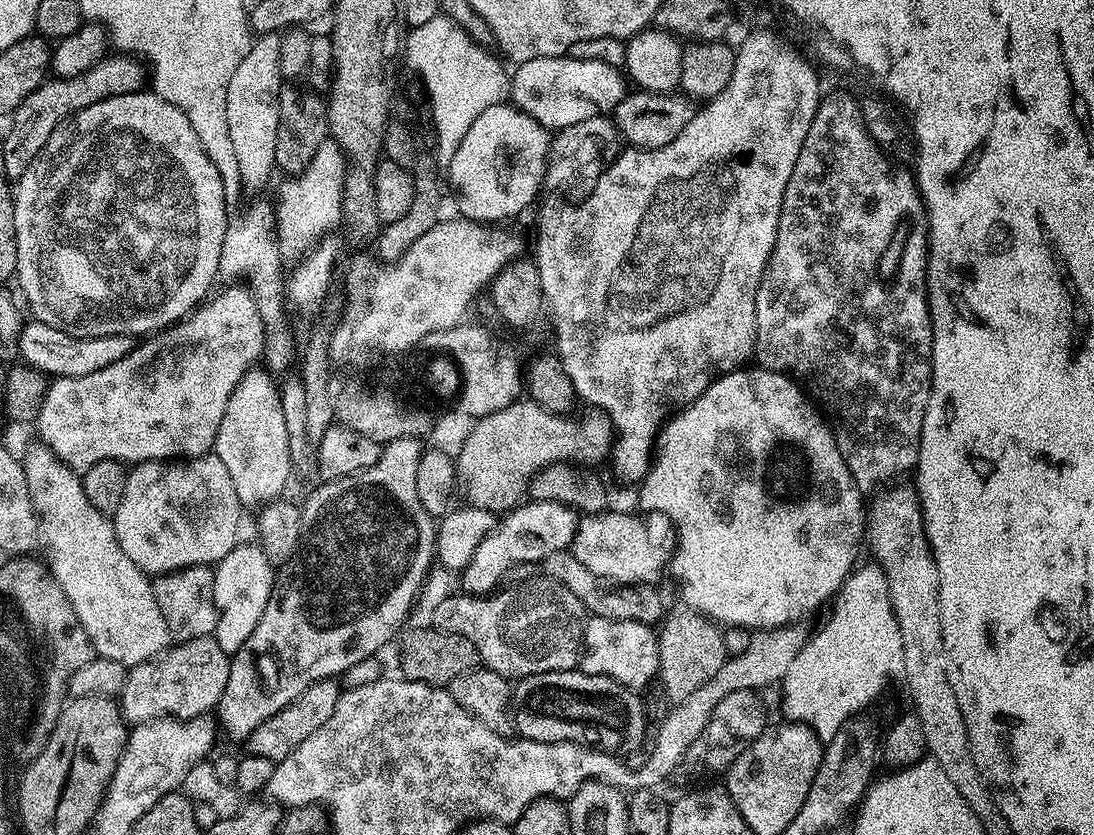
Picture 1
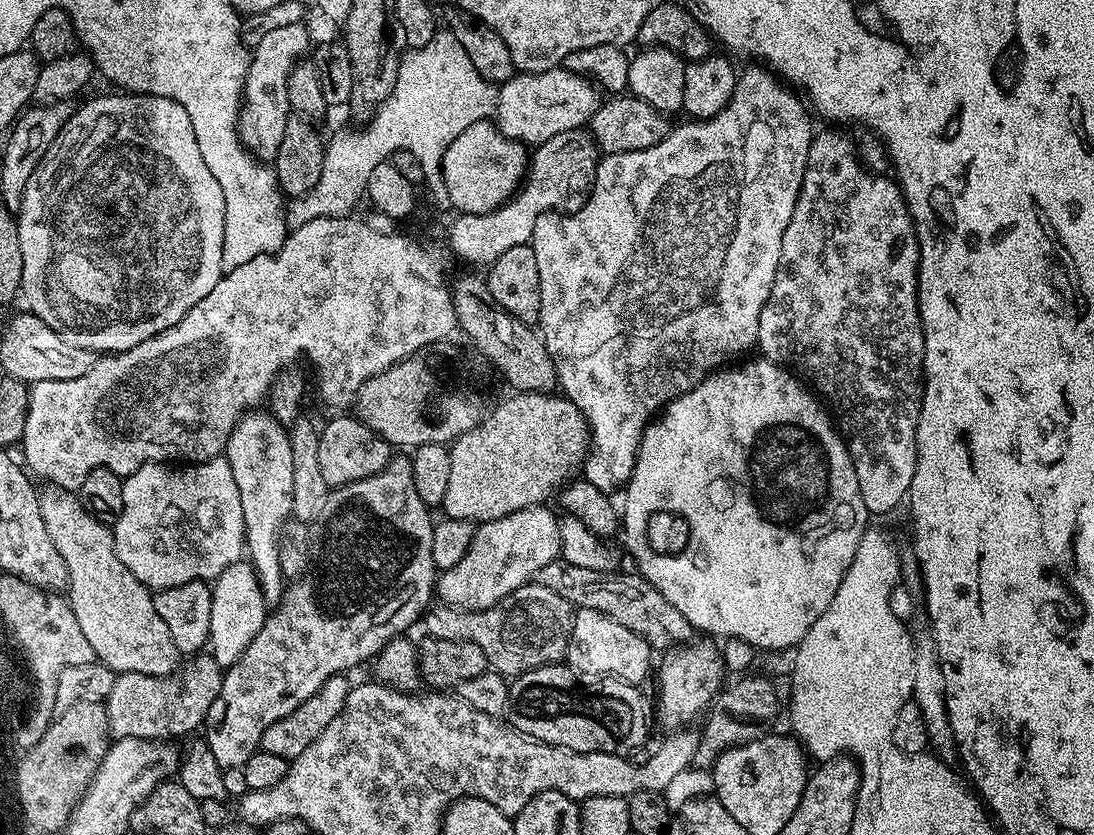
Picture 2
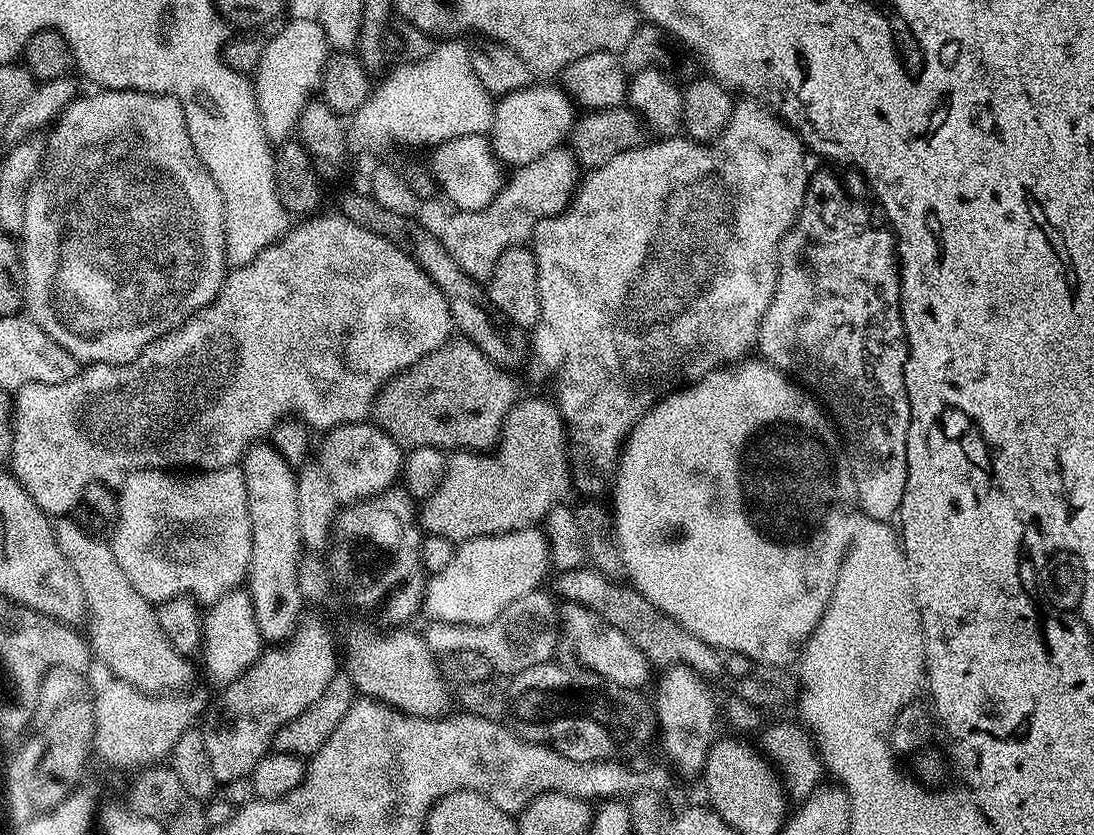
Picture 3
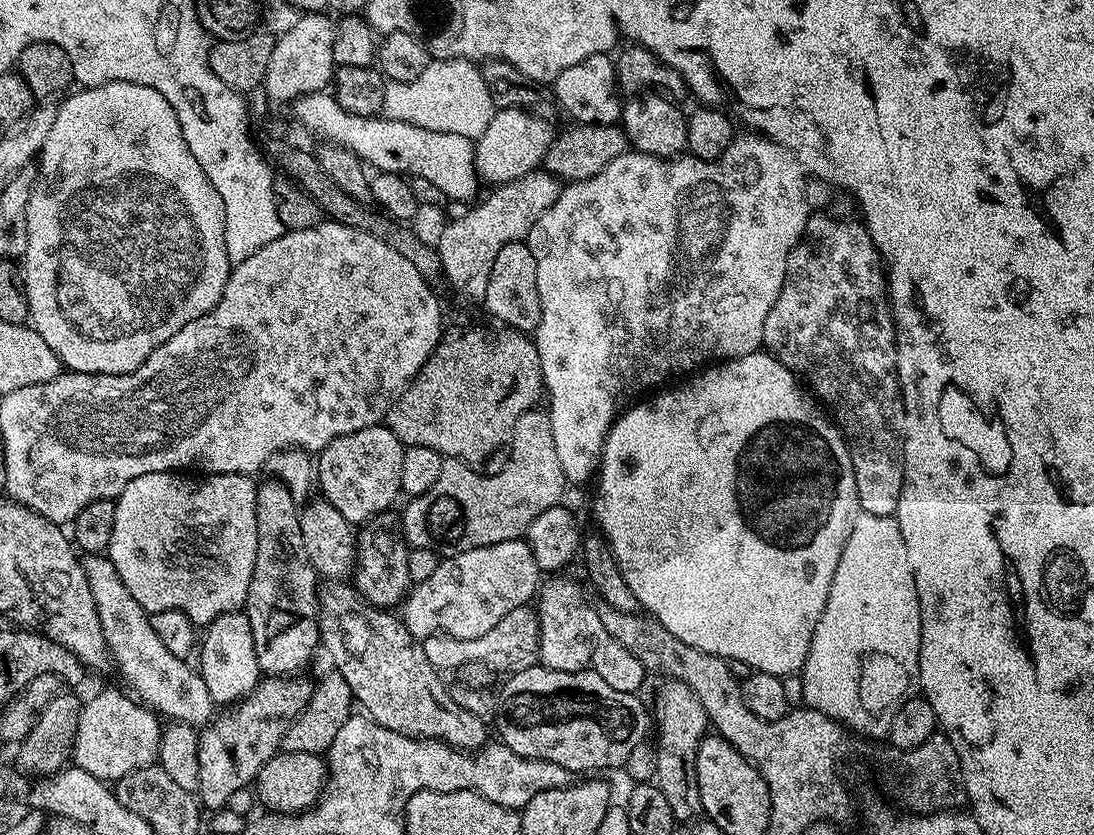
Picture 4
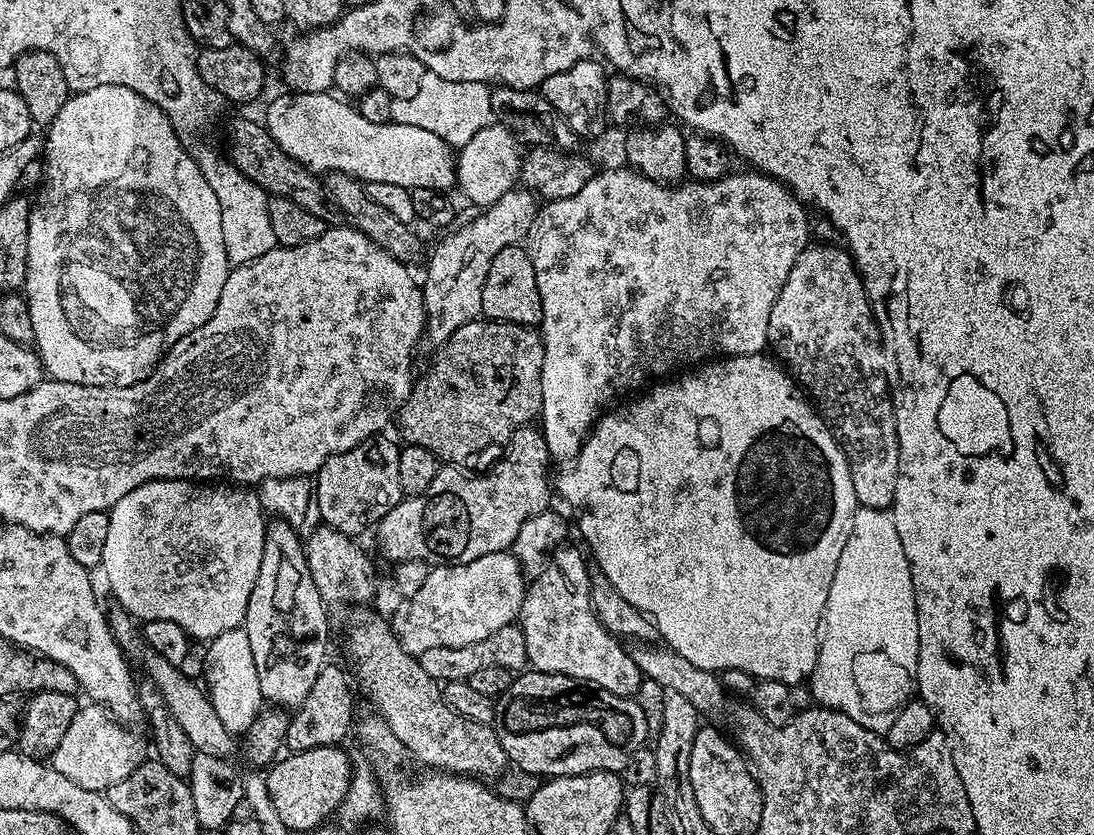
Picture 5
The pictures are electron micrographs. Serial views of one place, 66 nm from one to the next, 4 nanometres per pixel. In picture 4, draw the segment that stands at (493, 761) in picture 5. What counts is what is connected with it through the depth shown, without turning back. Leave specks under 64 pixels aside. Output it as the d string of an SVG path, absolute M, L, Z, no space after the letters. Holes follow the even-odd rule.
M324 582L319 585L318 619L323 651L328 651L334 671L346 678L346 686L350 686L353 701L359 707L361 704L364 707L361 709L372 719L398 734L418 736L422 740L440 740L451 748L461 750L483 748L490 736L489 725L478 718L478 714L470 714L470 710L458 706L455 695L450 688L448 692L440 677L443 675L437 668L430 666L430 661L426 659L423 643L410 634L399 615L368 603L351 583L346 583L348 582Z

